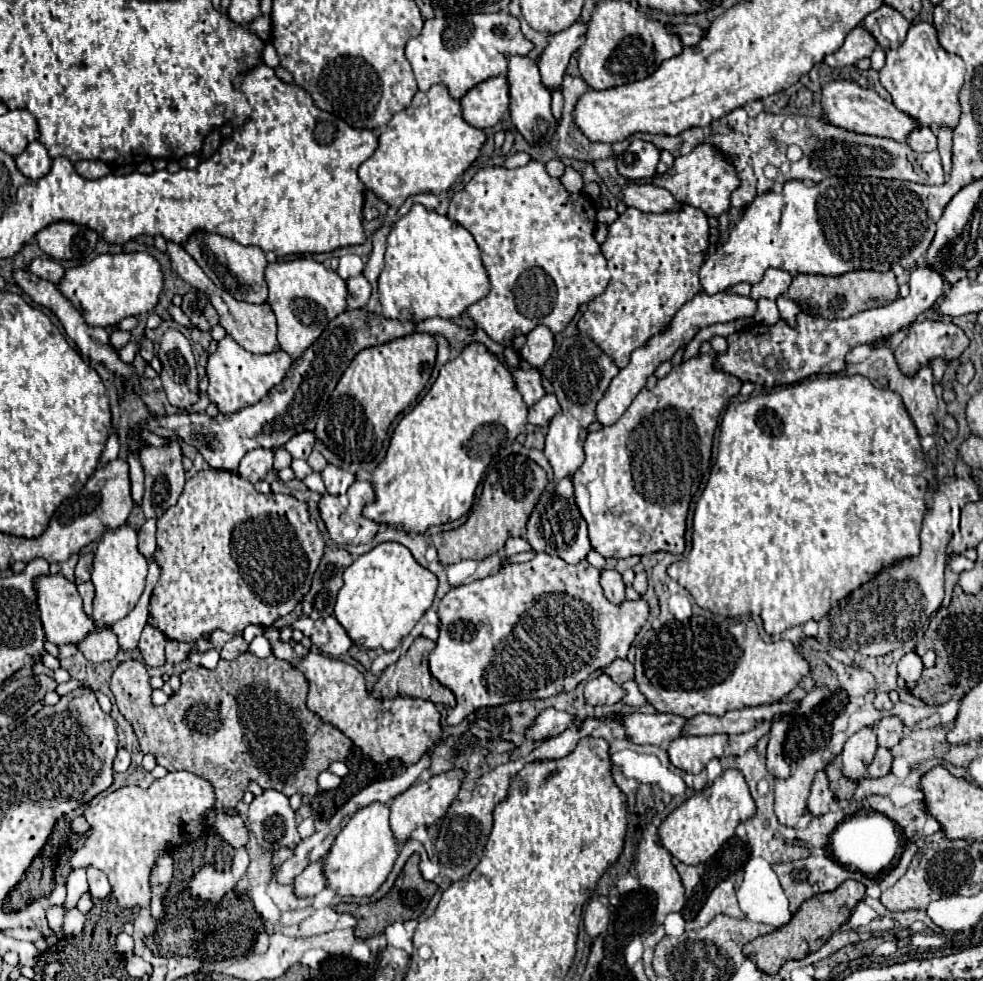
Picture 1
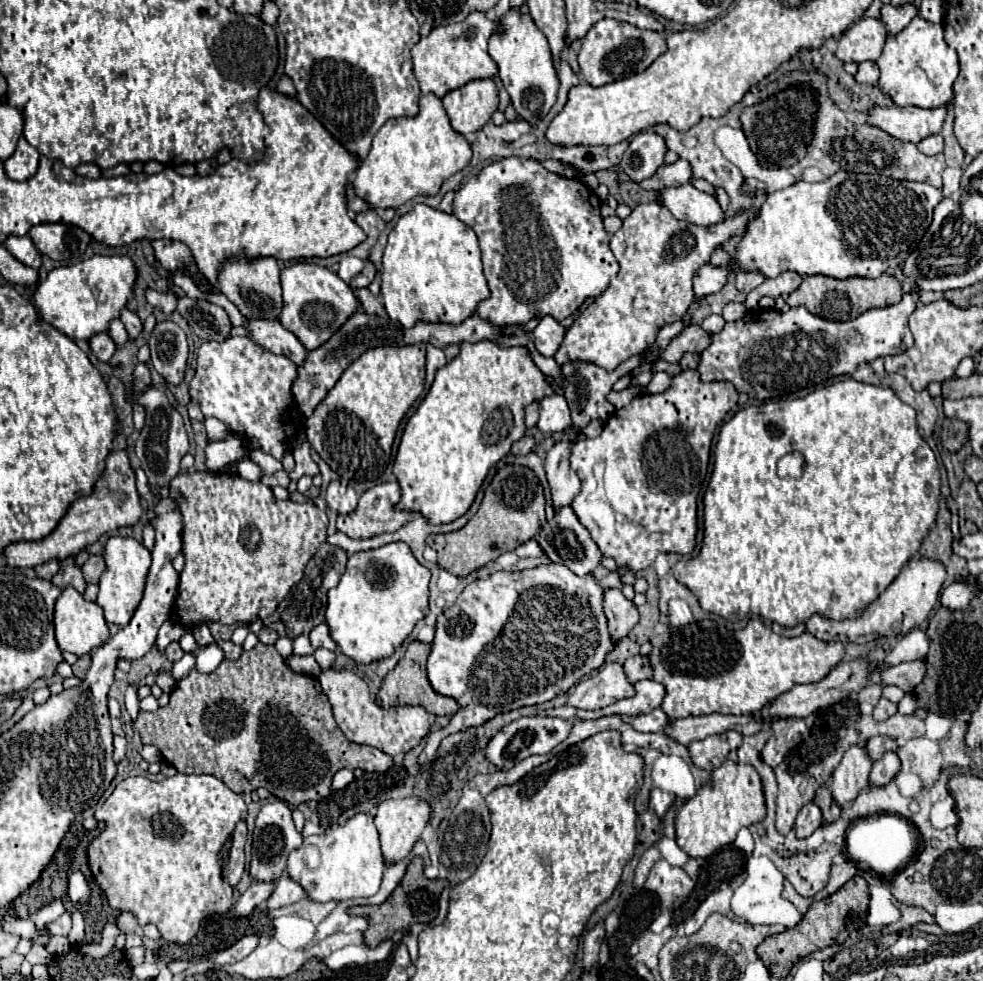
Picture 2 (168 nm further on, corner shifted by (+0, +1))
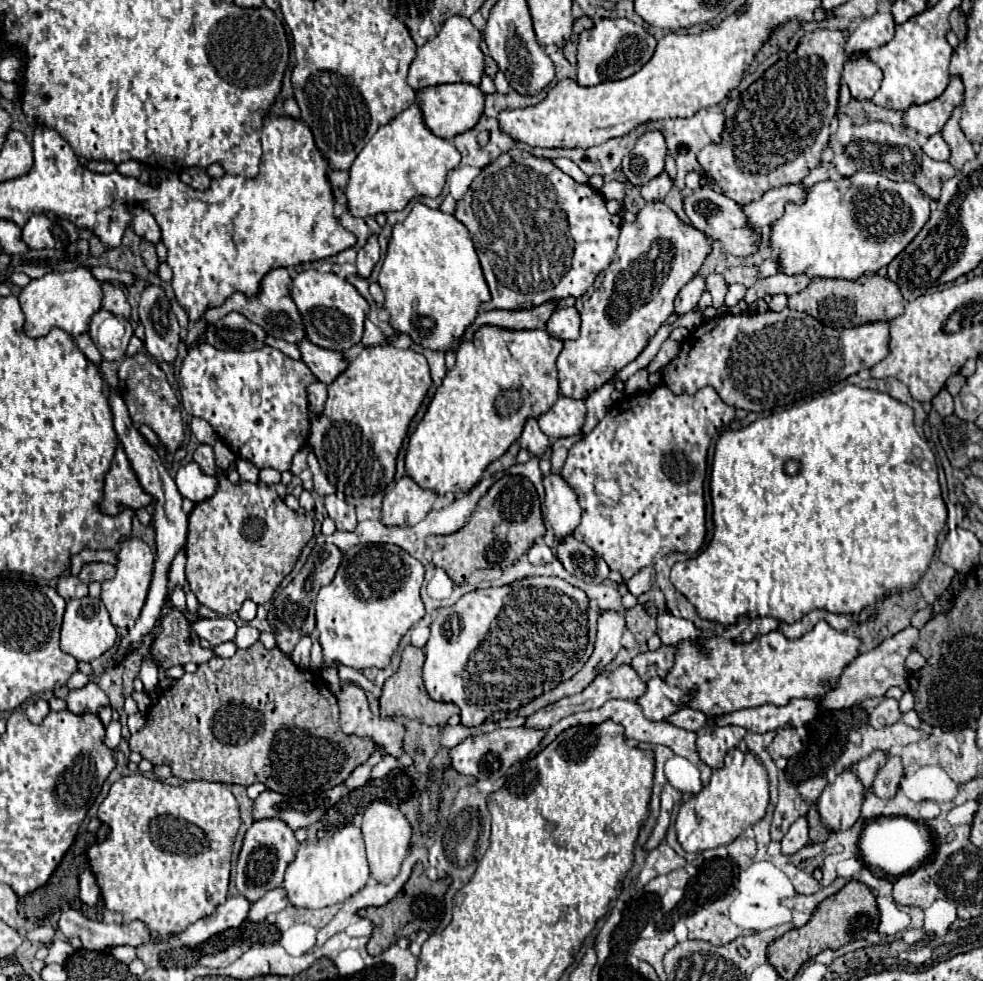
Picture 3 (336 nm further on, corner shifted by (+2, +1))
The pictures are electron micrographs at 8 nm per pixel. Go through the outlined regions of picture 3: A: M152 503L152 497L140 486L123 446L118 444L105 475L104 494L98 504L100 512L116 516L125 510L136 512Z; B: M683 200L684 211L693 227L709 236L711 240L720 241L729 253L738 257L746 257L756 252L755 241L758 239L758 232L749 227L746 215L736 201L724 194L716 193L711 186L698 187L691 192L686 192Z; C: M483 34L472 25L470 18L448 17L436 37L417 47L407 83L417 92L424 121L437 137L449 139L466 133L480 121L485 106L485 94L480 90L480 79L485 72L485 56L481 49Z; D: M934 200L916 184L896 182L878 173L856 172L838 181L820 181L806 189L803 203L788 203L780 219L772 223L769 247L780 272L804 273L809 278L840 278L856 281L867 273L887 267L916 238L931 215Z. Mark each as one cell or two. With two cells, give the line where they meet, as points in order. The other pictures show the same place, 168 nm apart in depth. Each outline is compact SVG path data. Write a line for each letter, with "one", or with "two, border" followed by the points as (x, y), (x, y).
A: one
B: one
C: two, border (477, 85), (469, 82), (452, 82), (428, 86), (417, 92)
D: one

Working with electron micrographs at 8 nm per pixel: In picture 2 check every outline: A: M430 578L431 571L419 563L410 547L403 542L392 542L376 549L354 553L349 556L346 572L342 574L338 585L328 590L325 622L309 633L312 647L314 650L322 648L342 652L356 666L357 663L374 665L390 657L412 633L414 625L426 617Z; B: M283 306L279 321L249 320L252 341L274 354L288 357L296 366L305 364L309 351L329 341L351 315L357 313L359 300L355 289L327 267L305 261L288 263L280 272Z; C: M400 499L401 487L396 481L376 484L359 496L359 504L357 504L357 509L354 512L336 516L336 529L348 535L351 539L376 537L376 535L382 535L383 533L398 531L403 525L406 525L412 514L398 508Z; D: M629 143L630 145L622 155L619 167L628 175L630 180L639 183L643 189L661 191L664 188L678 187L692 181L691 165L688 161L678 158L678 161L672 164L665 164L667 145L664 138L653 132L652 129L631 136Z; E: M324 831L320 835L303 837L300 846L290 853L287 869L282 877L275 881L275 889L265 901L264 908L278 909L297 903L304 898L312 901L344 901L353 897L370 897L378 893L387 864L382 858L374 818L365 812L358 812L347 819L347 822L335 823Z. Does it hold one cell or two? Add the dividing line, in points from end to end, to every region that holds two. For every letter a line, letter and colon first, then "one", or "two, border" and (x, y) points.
A: two, border (325, 621), (329, 629), (330, 639), (338, 651)
B: two, border (279, 321), (294, 335), (309, 350)
C: one
D: two, border (664, 164), (654, 174), (639, 183)
E: two, border (286, 871), (301, 887), (307, 897)

